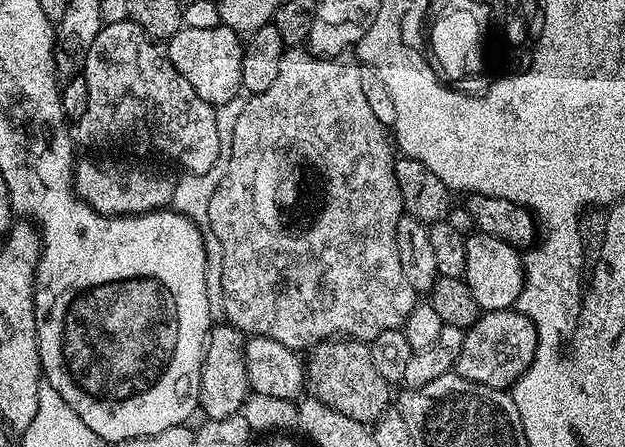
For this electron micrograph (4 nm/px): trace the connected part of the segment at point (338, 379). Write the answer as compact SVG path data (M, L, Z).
M351 339L324 341L311 350L306 361L306 381L311 392L326 407L361 423L375 423L389 408L390 382L378 375L367 344Z

